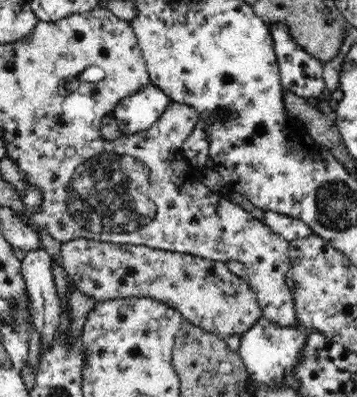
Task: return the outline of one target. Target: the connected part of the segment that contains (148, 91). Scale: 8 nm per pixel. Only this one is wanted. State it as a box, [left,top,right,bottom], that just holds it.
[111,85,170,135]

